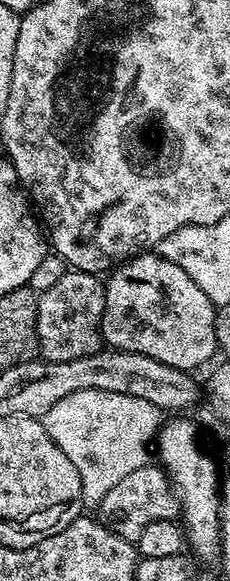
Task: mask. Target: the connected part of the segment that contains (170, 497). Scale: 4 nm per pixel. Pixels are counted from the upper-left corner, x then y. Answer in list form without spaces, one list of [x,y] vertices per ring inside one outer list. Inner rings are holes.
[[[145,466],[126,474],[126,478],[122,478],[122,482],[118,482],[118,486],[113,486],[110,494],[106,494],[106,498],[100,500],[98,519],[114,534],[135,542],[142,530],[150,526],[150,522],[176,520],[180,516],[180,501],[172,491],[171,481],[163,467],[155,467]]]

